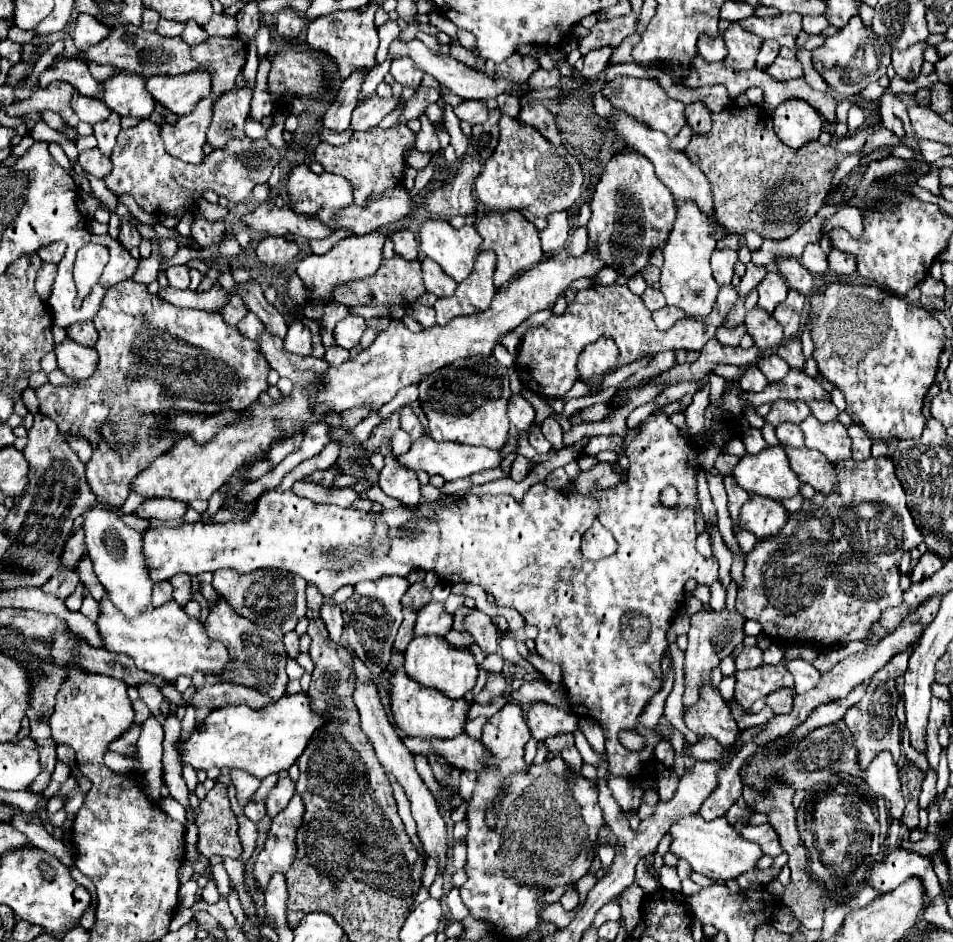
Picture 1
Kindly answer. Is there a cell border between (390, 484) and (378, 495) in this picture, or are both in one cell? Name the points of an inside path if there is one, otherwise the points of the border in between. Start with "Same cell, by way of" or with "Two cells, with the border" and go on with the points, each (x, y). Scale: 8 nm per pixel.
Two cells, with the border (378, 484), (388, 497), (397, 499), (403, 503), (403, 506)

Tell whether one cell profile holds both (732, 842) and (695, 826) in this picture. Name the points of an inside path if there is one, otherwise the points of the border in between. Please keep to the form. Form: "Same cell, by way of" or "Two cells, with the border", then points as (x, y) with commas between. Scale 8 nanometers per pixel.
Same cell, by way of (709, 836)

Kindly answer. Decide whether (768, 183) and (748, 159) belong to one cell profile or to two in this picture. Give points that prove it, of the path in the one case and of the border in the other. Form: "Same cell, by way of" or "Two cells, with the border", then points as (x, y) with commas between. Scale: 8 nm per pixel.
Same cell, by way of (752, 177)

